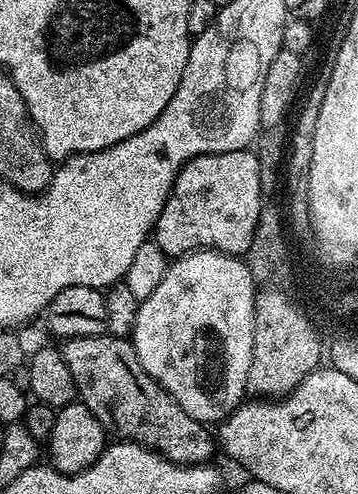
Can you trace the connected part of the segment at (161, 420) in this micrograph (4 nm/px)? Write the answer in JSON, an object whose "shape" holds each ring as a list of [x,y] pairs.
{"shape":[[[110,334],[91,335],[88,338],[72,338],[65,340],[60,352],[66,365],[70,368],[70,375],[74,378],[77,396],[86,405],[94,417],[105,430],[112,432],[117,438],[127,442],[140,443],[146,449],[156,450],[160,455],[167,457],[172,463],[194,464],[208,463],[213,453],[216,453],[216,441],[209,433],[205,424],[197,422],[172,397],[156,379],[150,377],[141,362],[138,361],[137,351],[131,340],[123,336]]]}

